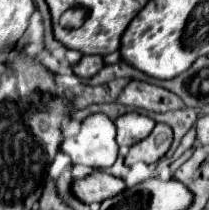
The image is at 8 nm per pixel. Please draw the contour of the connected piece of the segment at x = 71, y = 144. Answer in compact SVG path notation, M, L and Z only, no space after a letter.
M89 115L77 135L67 137L61 143L61 151L67 153L73 165L89 165L97 169L111 167L117 159L117 141L115 141L115 123L103 115Z

